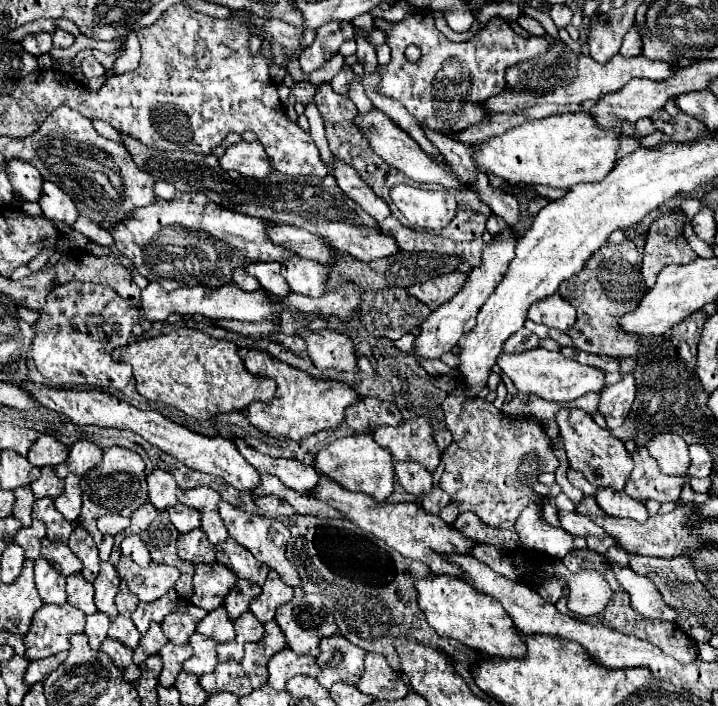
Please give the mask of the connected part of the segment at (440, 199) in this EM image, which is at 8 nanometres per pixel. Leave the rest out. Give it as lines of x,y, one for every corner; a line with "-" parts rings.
398,184
390,190
390,200
410,226
416,228
442,230
456,214
456,200
452,200
450,192
432,192

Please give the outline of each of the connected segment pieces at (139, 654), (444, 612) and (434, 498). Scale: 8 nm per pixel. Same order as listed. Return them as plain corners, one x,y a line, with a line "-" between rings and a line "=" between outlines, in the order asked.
150,624
148,632
140,636
138,646
134,648
134,660
136,660
136,664
140,664
140,662
144,662
148,656
156,654
166,642
168,642
168,640
166,640
160,624
=
432,576
416,582
416,590
420,596
420,608
426,614
428,624
446,638
460,640
472,650
484,652
494,658
524,658
526,644
524,638
516,632
516,626
510,614
490,596
476,592
460,578
452,576
=
432,486
432,490
430,492
426,492
424,494
424,498
420,498
422,500
422,506
426,506
426,510
428,512
432,512
432,514
438,514
448,502
450,502
450,498
440,490
440,486

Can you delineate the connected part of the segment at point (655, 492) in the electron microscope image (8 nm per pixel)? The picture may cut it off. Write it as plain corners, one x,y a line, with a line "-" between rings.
638,446
632,452
634,470
628,478
628,484
624,492
636,500
656,500
660,504
664,502
676,502
680,496
680,490
684,484
690,484
690,478
686,476
666,476
660,472
656,460
648,454
646,446

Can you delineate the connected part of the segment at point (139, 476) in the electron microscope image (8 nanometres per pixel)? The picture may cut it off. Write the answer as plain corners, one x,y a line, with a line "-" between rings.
112,446
108,450
104,450
102,454
102,462
92,468
92,472
86,472
80,480
80,488
82,488
82,512
80,512
80,520
84,522
84,528
88,528
88,532
92,532
94,542
100,550
100,560
108,560
110,552
112,552
112,536
104,536
98,532
96,528
96,520
102,514
122,514
122,516
130,516
136,508
140,508
144,502
148,502
148,492
146,492
146,466
144,460
128,450
128,448
120,448
120,446

